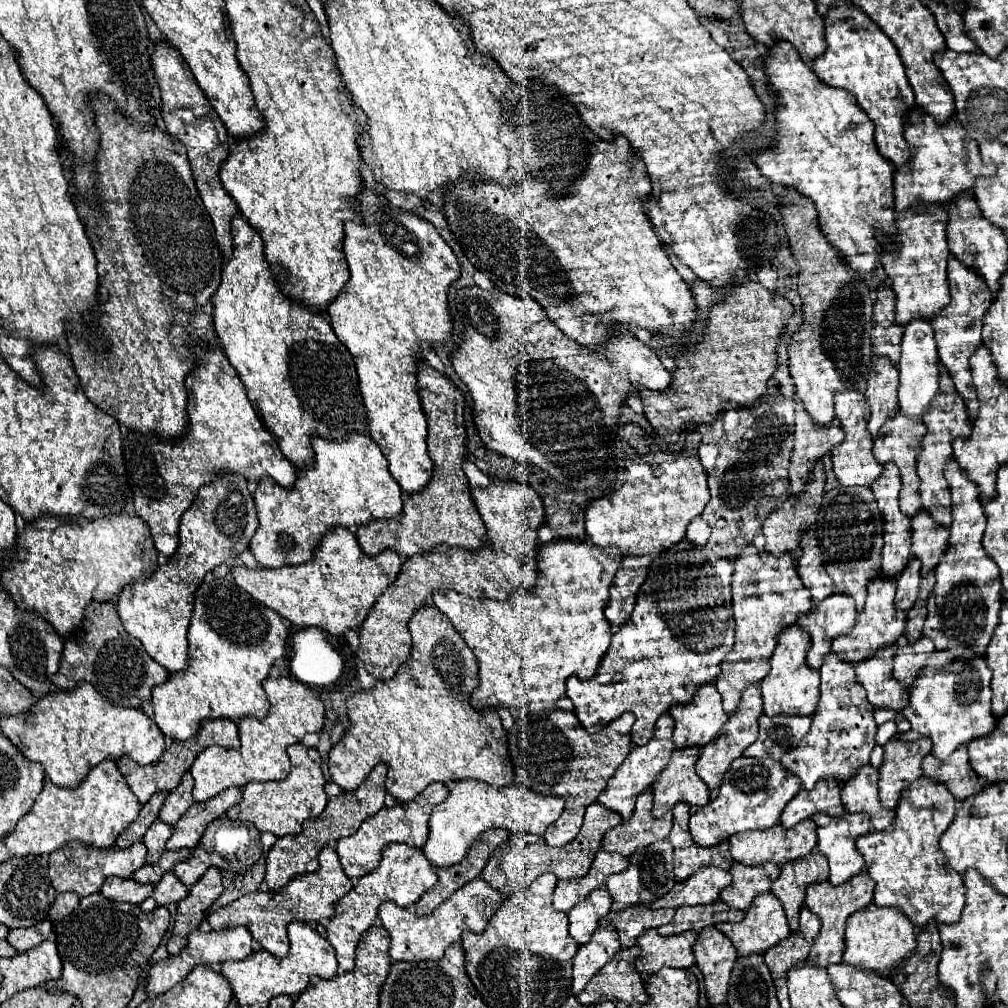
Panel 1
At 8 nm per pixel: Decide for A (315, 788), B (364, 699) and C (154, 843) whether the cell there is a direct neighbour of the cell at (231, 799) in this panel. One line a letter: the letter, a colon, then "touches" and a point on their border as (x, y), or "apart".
A: touches (236, 804)
B: apart
C: touches (169, 836)

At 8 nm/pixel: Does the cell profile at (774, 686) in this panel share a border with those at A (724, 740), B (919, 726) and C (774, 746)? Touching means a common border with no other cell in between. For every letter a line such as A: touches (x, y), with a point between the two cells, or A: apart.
A: touches (762, 698)
B: apart
C: touches (787, 713)

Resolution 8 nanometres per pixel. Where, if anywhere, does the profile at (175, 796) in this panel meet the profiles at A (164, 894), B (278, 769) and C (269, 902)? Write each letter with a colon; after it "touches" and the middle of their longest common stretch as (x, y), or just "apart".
A: apart
B: touches (193, 786)
C: apart

